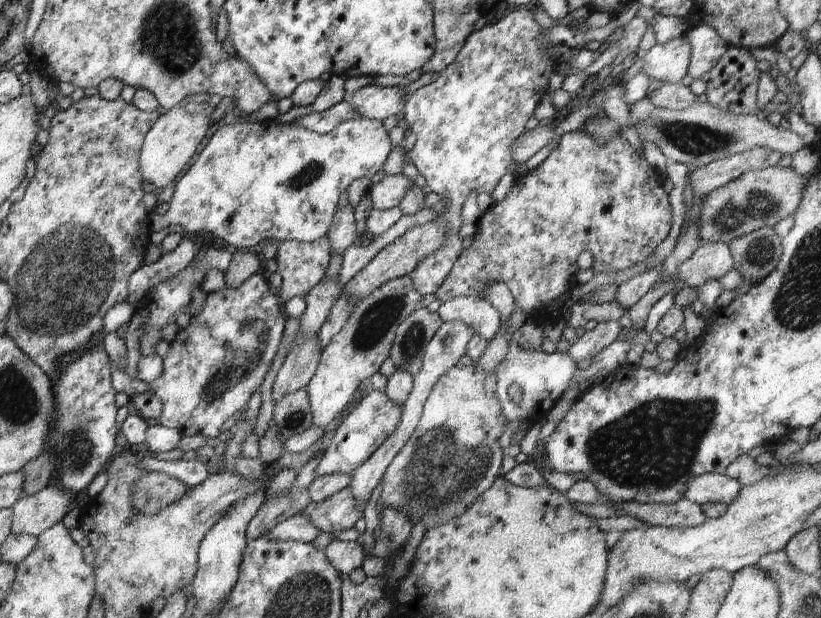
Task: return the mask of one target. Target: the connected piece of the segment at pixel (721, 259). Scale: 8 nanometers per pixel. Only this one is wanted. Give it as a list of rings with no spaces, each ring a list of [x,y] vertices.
[[[724,242],[704,244],[682,262],[676,274],[676,282],[699,289],[708,280],[720,280],[726,272],[733,270],[733,258]]]

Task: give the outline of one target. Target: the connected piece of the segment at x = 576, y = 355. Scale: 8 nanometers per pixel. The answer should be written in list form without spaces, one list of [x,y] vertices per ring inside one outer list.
[[[616,320],[610,322],[598,322],[594,330],[585,332],[580,336],[570,348],[568,348],[568,356],[572,358],[575,365],[584,359],[590,359],[608,346],[611,346],[615,341],[619,340],[620,324]]]

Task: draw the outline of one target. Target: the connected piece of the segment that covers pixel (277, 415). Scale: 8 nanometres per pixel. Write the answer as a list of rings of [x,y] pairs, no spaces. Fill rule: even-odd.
[[[306,389],[289,393],[274,406],[272,424],[278,430],[278,438],[283,442],[311,428],[312,410]]]

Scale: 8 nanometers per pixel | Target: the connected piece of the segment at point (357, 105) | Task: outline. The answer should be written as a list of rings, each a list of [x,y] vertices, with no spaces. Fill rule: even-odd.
[[[368,85],[348,95],[350,106],[356,114],[366,119],[384,121],[388,116],[400,115],[407,96],[402,96],[399,86],[380,87]]]

